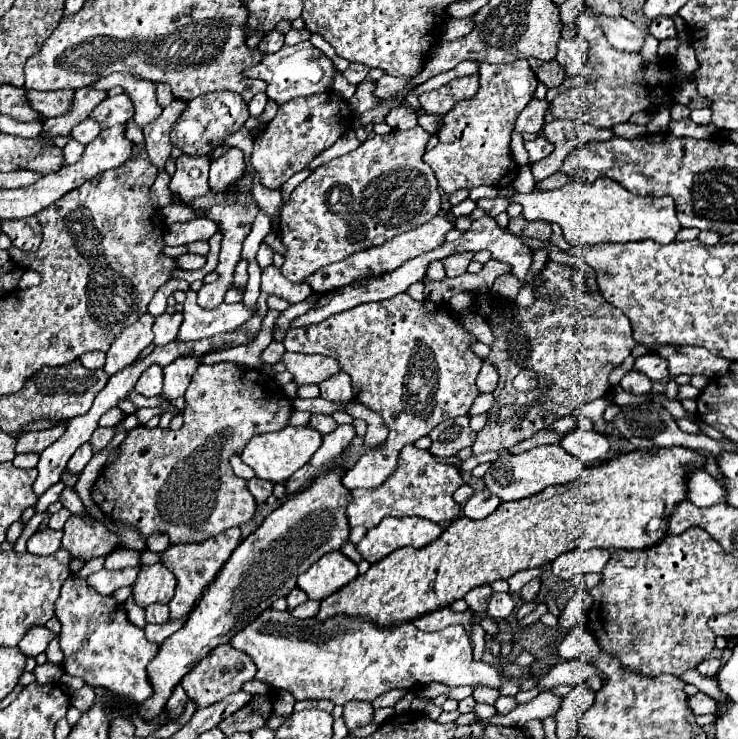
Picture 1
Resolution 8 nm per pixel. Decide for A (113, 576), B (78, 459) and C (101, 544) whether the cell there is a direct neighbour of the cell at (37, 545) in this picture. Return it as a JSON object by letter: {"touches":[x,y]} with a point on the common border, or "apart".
{"A":"apart","B":"apart","C":{"touches":[62,538]}}

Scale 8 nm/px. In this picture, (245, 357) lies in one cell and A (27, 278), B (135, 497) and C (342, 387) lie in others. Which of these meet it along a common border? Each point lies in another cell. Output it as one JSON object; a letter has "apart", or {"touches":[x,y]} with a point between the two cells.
{"A":"apart","B":{"touches":[219,361]},"C":"apart"}

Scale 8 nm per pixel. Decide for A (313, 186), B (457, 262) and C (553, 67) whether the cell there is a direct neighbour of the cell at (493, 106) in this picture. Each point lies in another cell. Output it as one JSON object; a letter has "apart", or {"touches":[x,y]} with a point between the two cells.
{"A":{"touches":[431,169]},"B":"apart","C":{"touches":[532,71]}}

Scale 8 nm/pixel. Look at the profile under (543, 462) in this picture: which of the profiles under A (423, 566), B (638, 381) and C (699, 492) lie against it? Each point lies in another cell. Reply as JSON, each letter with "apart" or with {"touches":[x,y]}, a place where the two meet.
{"A":{"touches":[544,489]},"B":"apart","C":"apart"}

